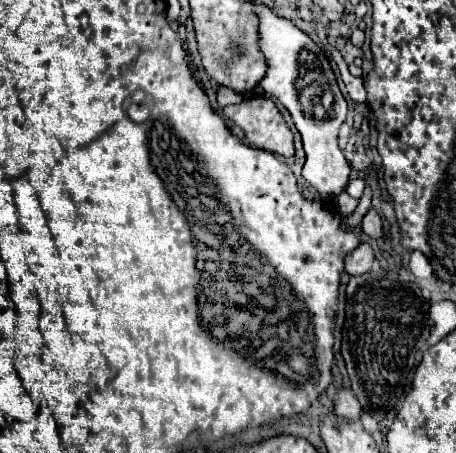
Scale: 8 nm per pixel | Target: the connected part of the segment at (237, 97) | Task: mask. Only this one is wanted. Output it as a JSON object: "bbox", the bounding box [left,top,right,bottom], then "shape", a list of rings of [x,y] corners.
{"bbox":[218,87,244,107],"shape":[[[220,87],[218,89],[218,105],[220,107],[226,107],[230,103],[240,103],[244,97],[238,93],[238,91],[232,91],[232,89],[226,89],[226,87]]]}

